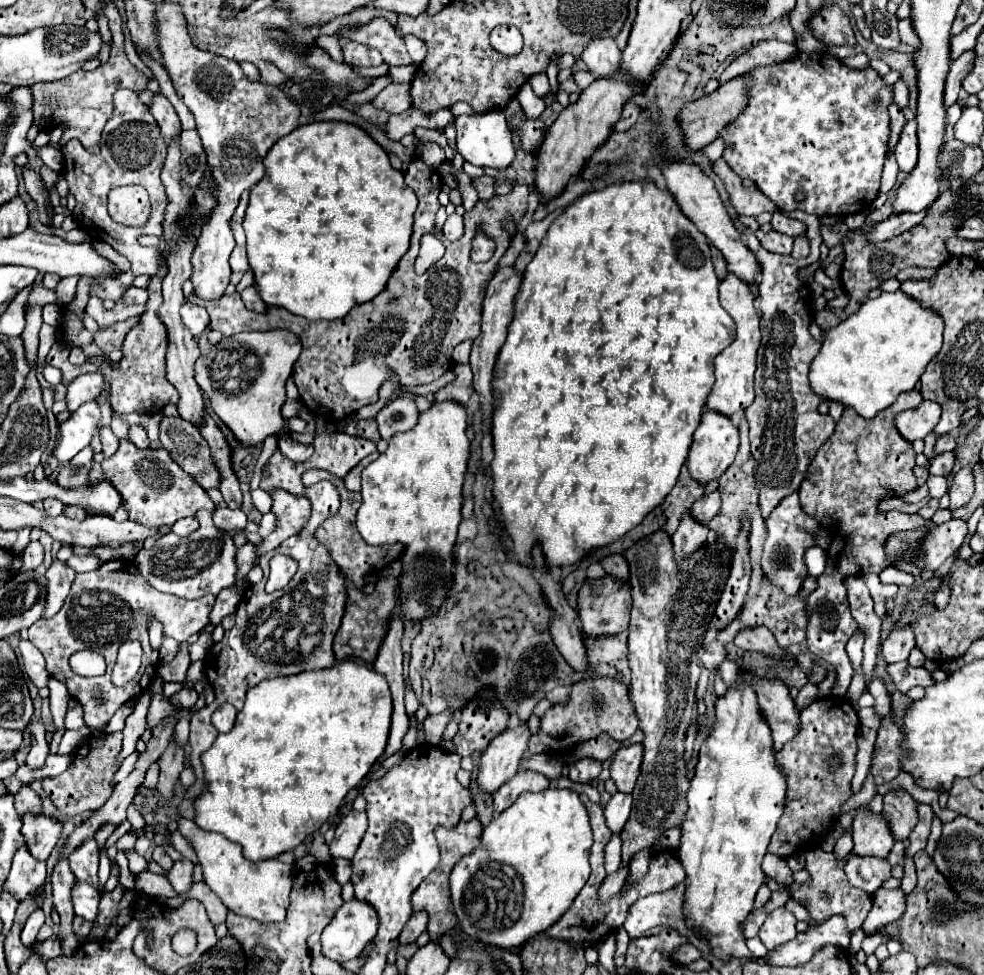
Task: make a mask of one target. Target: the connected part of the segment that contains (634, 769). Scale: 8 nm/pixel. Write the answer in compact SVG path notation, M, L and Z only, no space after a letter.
M641 745L623 747L613 755L613 761L609 765L611 779L617 785L617 791L631 793L635 787L635 779L639 775L641 767Z

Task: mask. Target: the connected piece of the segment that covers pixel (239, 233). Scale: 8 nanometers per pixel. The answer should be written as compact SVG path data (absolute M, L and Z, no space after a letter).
M245 191L245 193L241 195L241 201L239 201L237 211L235 211L235 215L233 215L233 235L235 235L237 245L245 245L245 233L243 233L243 215L245 215L247 201L249 201L249 191Z

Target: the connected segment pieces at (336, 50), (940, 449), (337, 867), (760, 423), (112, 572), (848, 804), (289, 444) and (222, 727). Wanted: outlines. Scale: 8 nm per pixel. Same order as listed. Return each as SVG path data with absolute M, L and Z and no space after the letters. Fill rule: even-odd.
M323 35L323 37L319 37L319 43L321 43L321 49L325 49L333 61L345 63L343 53L341 53L341 41L339 41L337 37L327 37L327 35Z
M943 435L943 437L939 437L937 439L937 443L935 443L935 453L939 455L939 453L945 453L945 451L953 451L955 449L955 439L951 437L951 435Z
M335 859L331 865L333 865L333 873L335 873L337 881L339 881L341 885L349 883L349 877L351 877L351 863L345 861L345 859L339 859L339 861Z
M801 210L793 212L784 212L789 218L798 219L807 225L806 235L810 240L811 251L809 257L803 259L793 259L791 255L775 255L765 251L757 237L745 229L745 237L747 237L747 247L753 251L755 259L761 265L761 285L759 285L759 309L761 309L761 347L759 347L759 355L757 355L757 371L755 371L755 401L751 407L745 409L745 417L749 421L749 439L751 439L751 453L755 459L755 481L759 487L759 507L761 507L761 517L767 517L779 503L781 499L785 499L787 495L791 495L793 491L799 489L801 481L805 479L807 467L813 461L817 449L833 435L835 423L829 415L821 415L817 413L817 405L823 403L823 399L817 399L817 395L813 395L813 391L809 391L809 363L813 361L813 355L817 355L819 351L819 343L815 343L811 339L809 333L809 317L805 315L803 309L811 309L809 307L809 289L803 281L799 281L797 271L801 267L807 267L820 258L820 245L823 242L820 232L820 221L816 215L807 214Z
M123 559L107 561L91 573L77 573L71 593L67 595L59 613L47 621L37 621L33 627L29 627L29 641L43 653L49 675L63 681L71 697L75 697L85 707L85 724L88 727L103 727L123 703L139 697L155 677L159 655L155 655L155 649L151 649L149 645L149 635L147 635L149 613L153 613L165 625L165 633L169 637L177 641L187 641L189 635L199 633L209 623L209 613L213 609L213 603L215 603L213 595L205 595L197 601L187 601L175 595L161 593L149 587L149 583L145 583L143 575L139 575L133 563L131 563L131 573L127 573ZM127 639L141 641L143 655L151 655L151 661L143 661L141 665L141 669L145 669L147 675L135 675L125 687L115 687L111 683L111 671L117 661L117 649ZM81 649L93 649L105 657L107 673L103 677L81 677L71 671L69 657ZM93 689L101 689L103 703L97 703Z
M869 772L860 792L858 794L853 794L845 802L845 804L841 807L838 818L843 816L844 814L849 813L852 809L856 810L860 806L868 804L876 794L876 784L873 779L873 775L871 775L871 773Z
M283 435L279 439L279 449L281 453L291 459L291 461L307 461L311 455L313 455L313 447L311 445L299 445L299 443L293 443L293 439L289 439L289 435Z
M223 703L215 709L211 721L219 733L229 733L231 727L235 725L235 717L237 717L237 709L231 703Z

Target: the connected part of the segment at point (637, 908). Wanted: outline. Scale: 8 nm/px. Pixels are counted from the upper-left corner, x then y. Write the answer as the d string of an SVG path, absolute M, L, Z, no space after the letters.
M683 883L673 891L637 899L629 907L627 919L623 923L627 935L631 939L637 939L643 935L655 935L665 927L677 927L677 931L689 939L689 931L685 931L685 925L681 923L681 891Z

